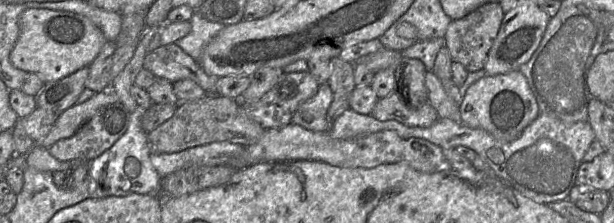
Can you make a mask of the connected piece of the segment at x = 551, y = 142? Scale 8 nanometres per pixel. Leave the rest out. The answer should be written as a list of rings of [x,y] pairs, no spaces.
[[[325,83],[319,86],[315,96],[301,103],[298,113],[304,118],[304,128],[328,132],[335,139],[352,139],[383,130],[393,130],[402,138],[423,138],[443,149],[466,146],[473,149],[499,178],[523,195],[543,204],[568,198],[576,184],[578,169],[584,162],[583,157],[596,139],[588,121],[567,123],[545,112],[541,112],[521,136],[513,141],[500,140],[485,130],[471,128],[462,122],[446,118],[440,118],[430,127],[410,127],[396,120],[379,121],[371,114],[360,114],[351,108],[344,111],[334,122],[330,122],[327,111],[333,99],[334,93],[329,83]]]

